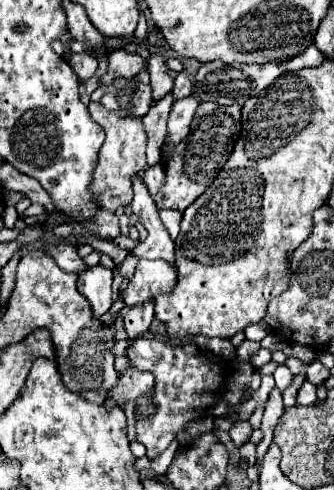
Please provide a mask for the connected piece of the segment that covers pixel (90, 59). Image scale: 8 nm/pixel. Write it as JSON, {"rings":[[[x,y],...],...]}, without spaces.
{"rings":[[[72,53],[68,63],[76,71],[76,75],[84,81],[98,71],[98,59],[94,53]]]}

